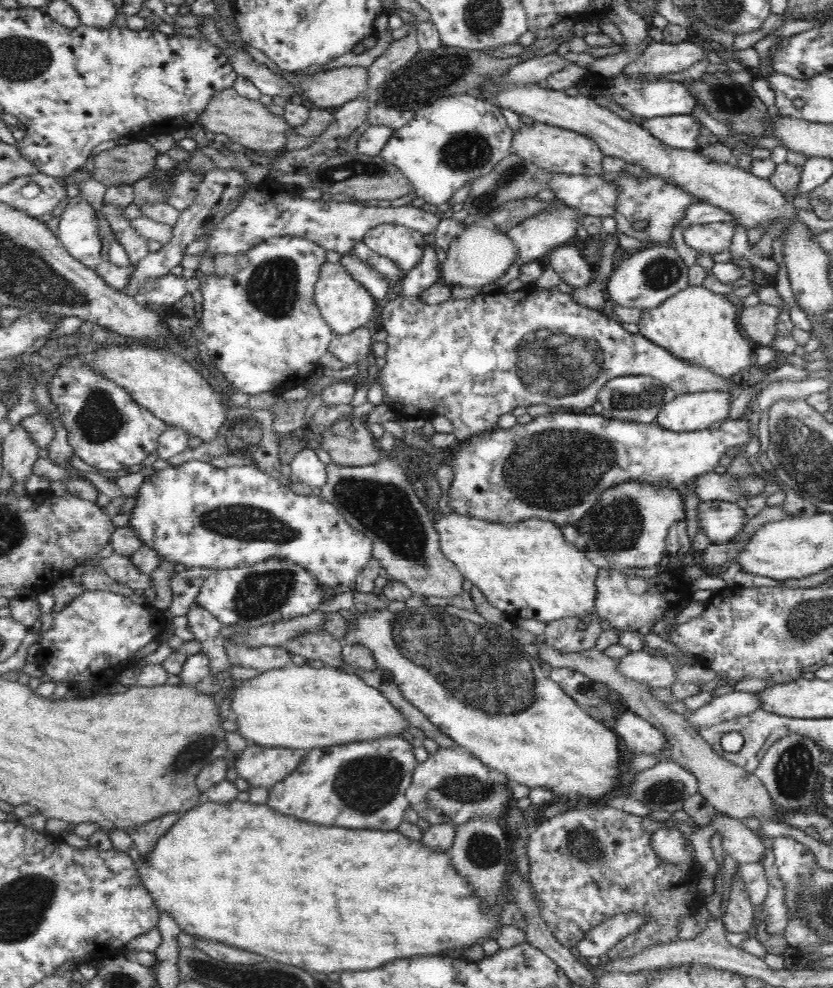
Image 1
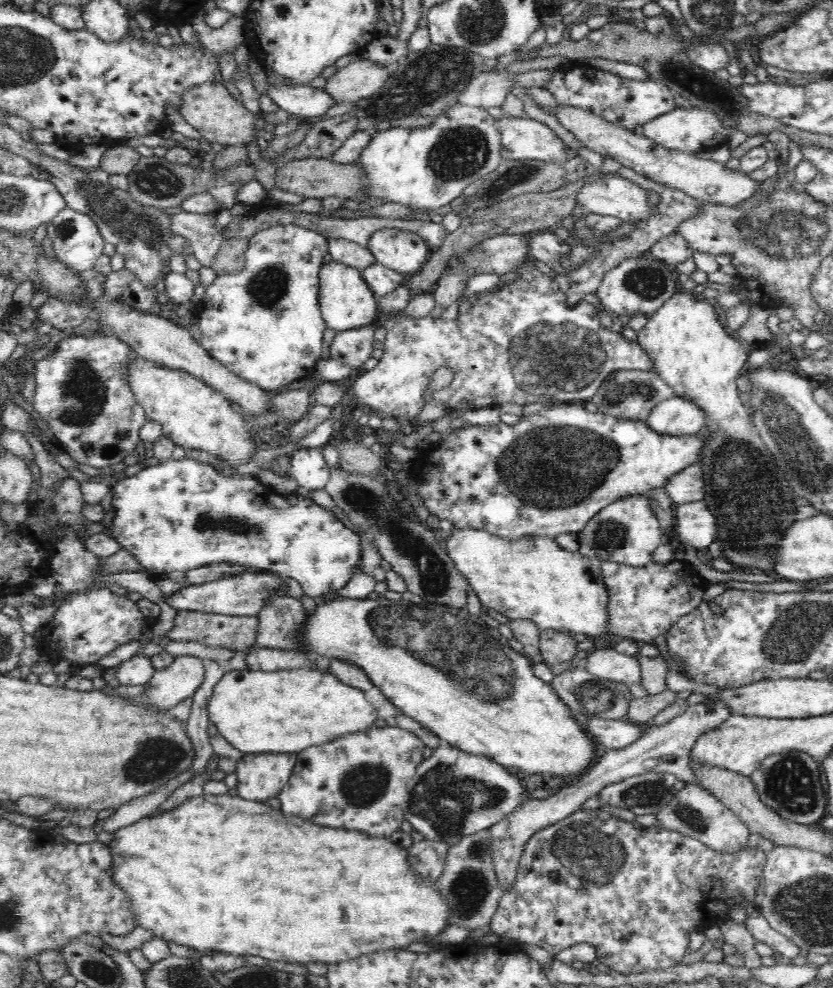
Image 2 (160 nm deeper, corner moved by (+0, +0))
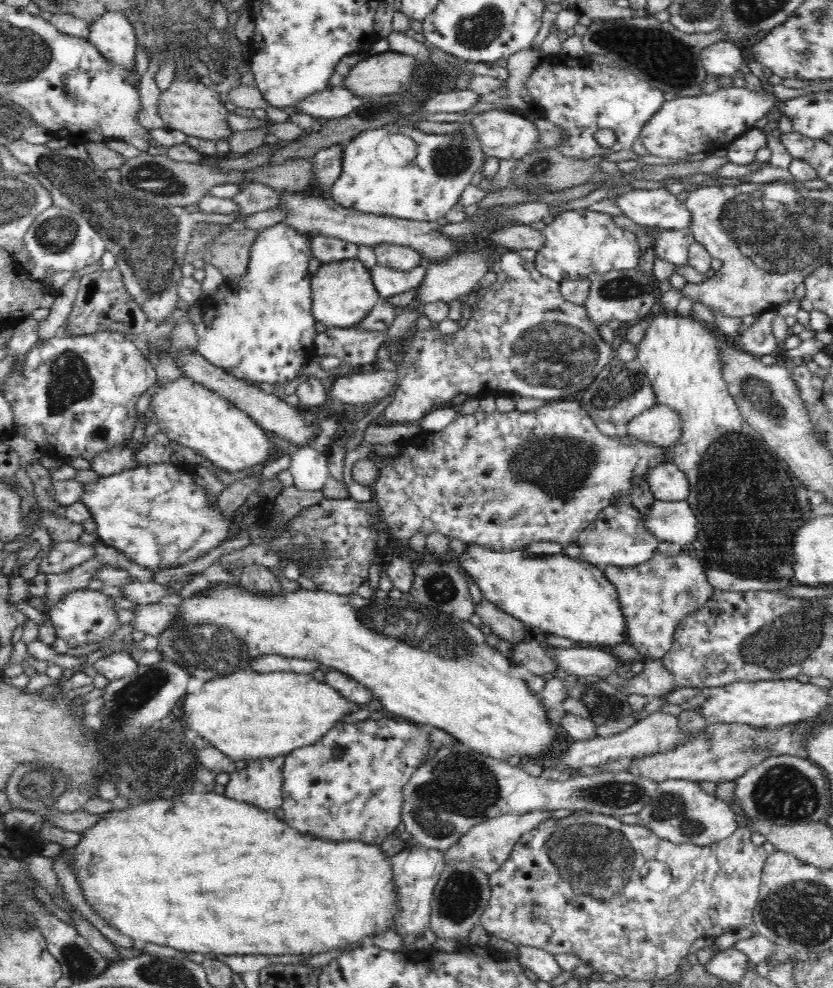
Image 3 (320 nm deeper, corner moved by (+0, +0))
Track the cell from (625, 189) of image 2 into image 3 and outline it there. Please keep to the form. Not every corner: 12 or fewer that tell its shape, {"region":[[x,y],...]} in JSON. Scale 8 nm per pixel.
{"region":[[667,187],[609,198],[642,226],[686,230],[688,207]]}

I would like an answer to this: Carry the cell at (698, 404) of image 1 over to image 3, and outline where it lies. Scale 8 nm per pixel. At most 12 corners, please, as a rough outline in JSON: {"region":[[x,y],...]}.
{"region":[[654,405],[627,426],[630,437],[670,448],[682,420]]}

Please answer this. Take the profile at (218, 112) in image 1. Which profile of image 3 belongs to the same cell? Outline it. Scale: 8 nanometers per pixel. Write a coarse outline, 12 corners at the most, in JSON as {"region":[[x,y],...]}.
{"region":[[175,78],[161,90],[158,116],[174,130],[229,138],[220,93]]}

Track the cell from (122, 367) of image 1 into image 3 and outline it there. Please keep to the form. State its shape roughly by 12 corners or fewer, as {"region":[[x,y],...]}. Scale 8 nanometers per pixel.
{"region":[[184,376],[150,392],[170,441],[231,473],[273,449],[263,429]]}

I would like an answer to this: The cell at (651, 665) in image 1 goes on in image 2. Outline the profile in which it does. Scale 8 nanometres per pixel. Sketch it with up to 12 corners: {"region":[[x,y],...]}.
{"region":[[595,650],[584,669],[626,685],[641,683],[638,656]]}

